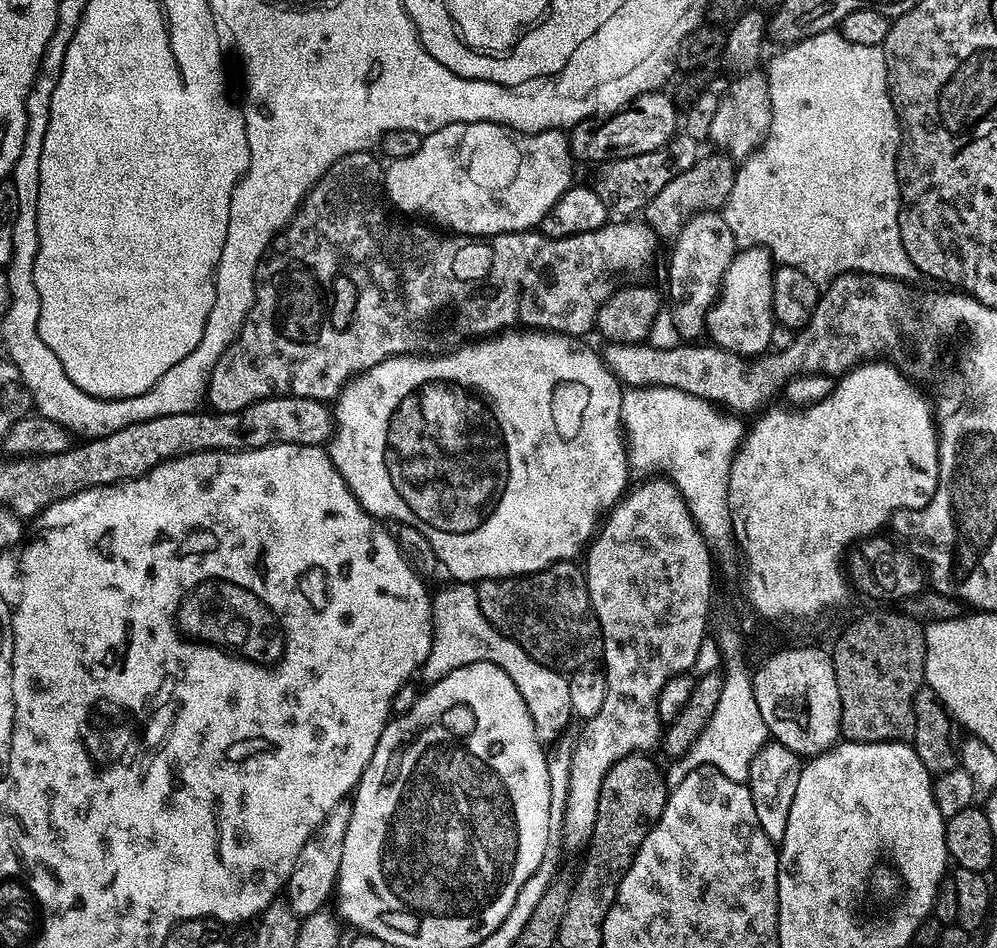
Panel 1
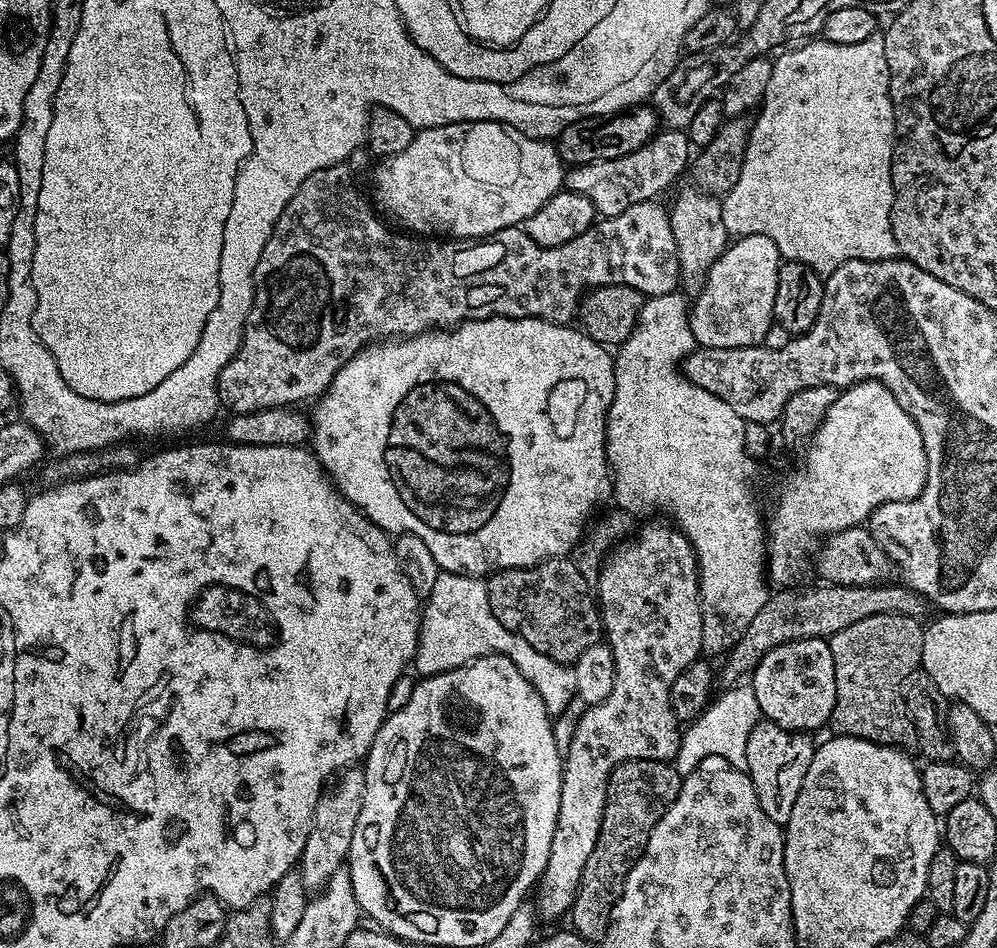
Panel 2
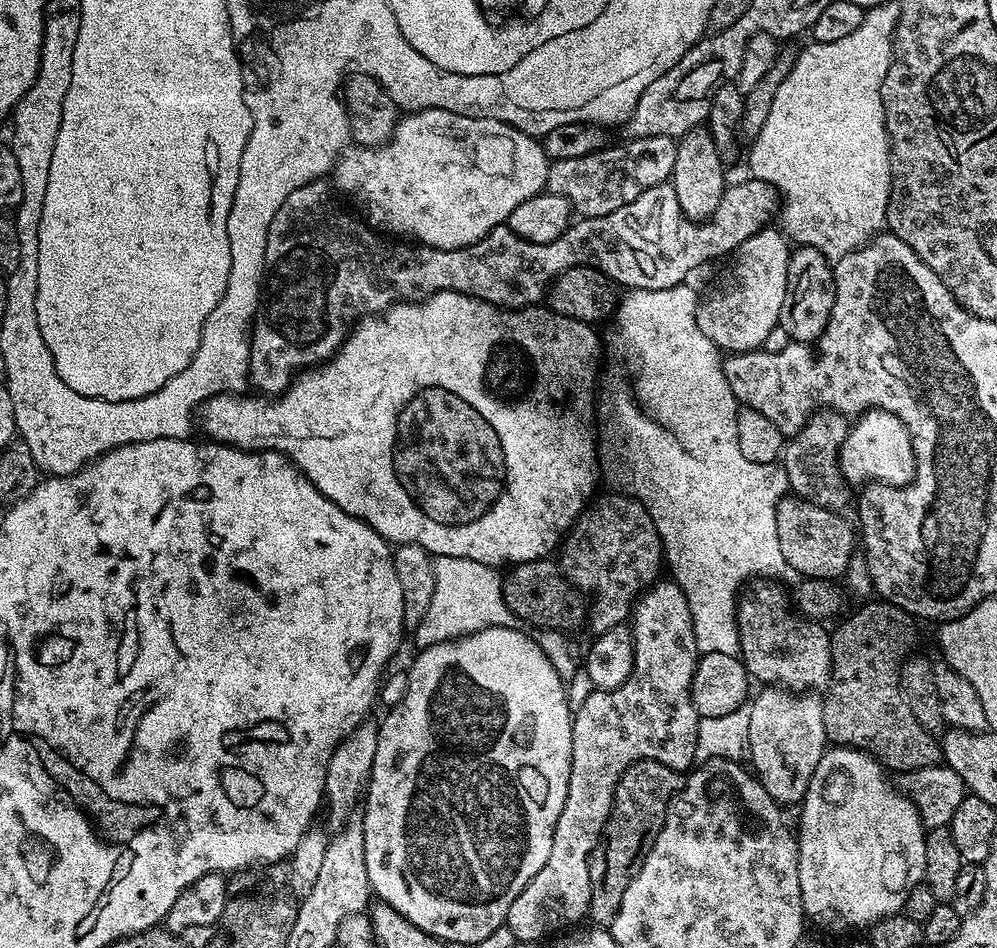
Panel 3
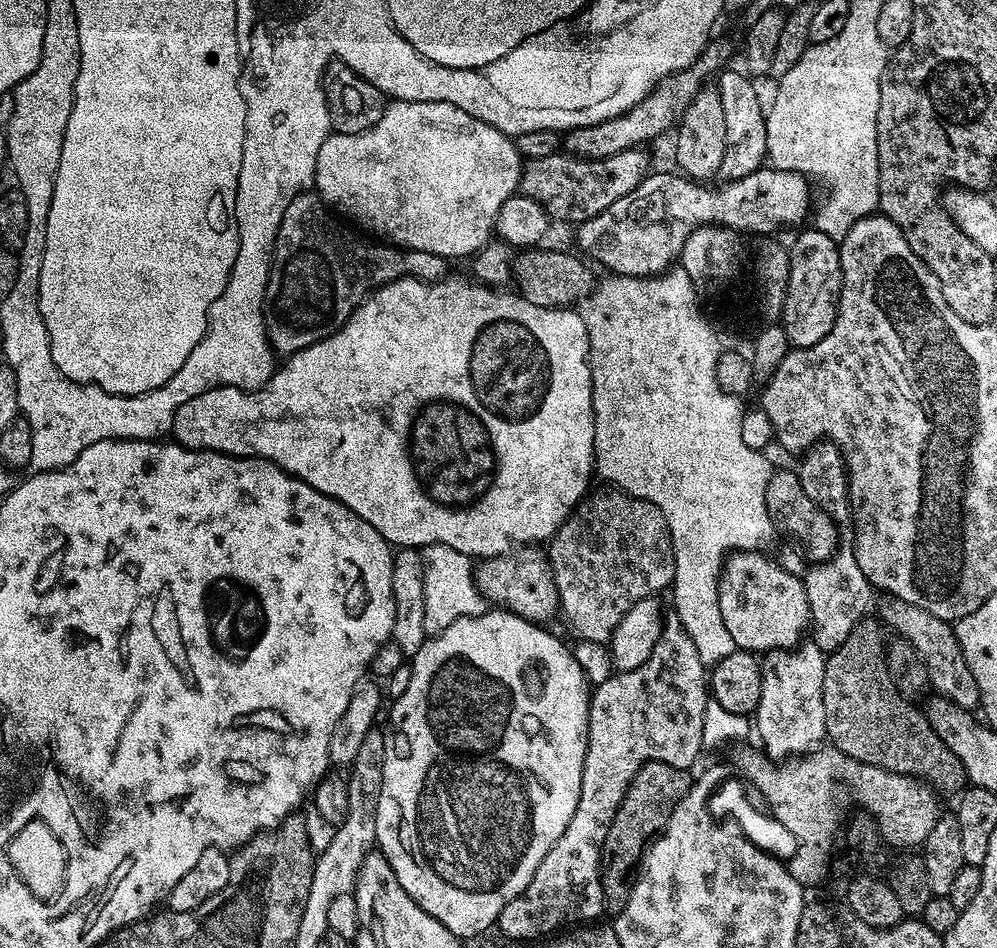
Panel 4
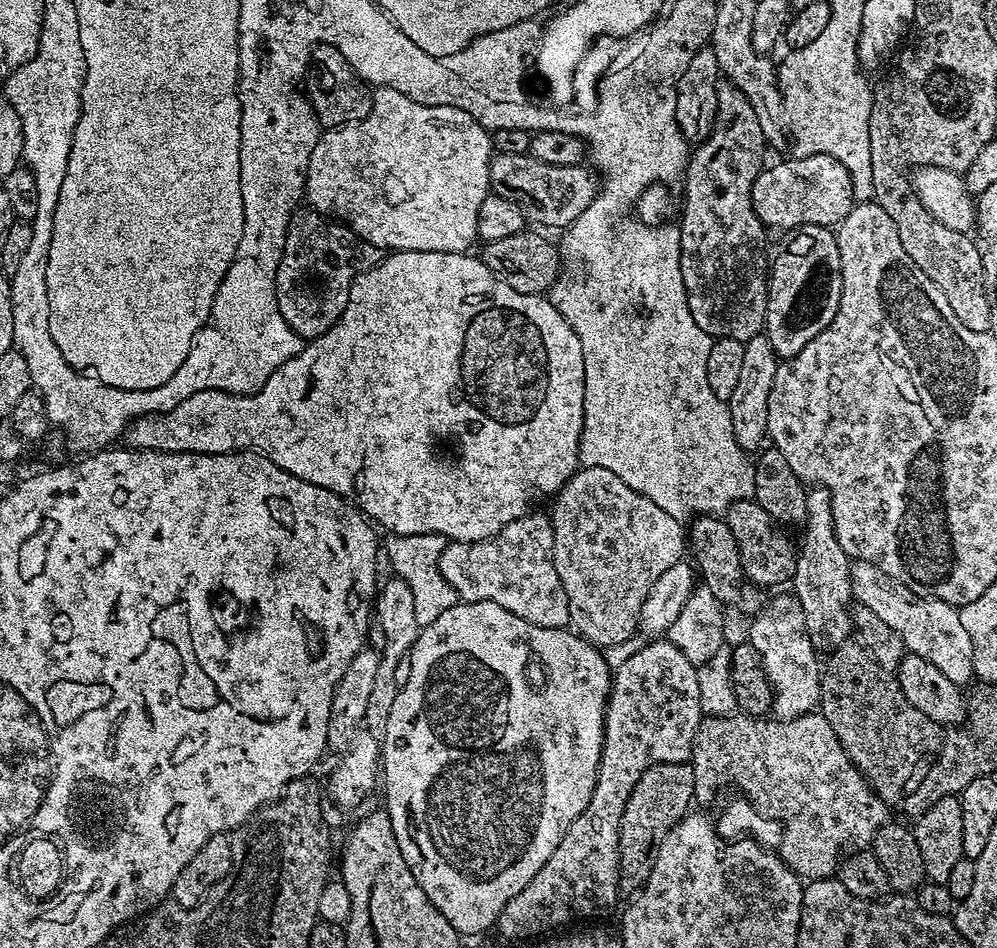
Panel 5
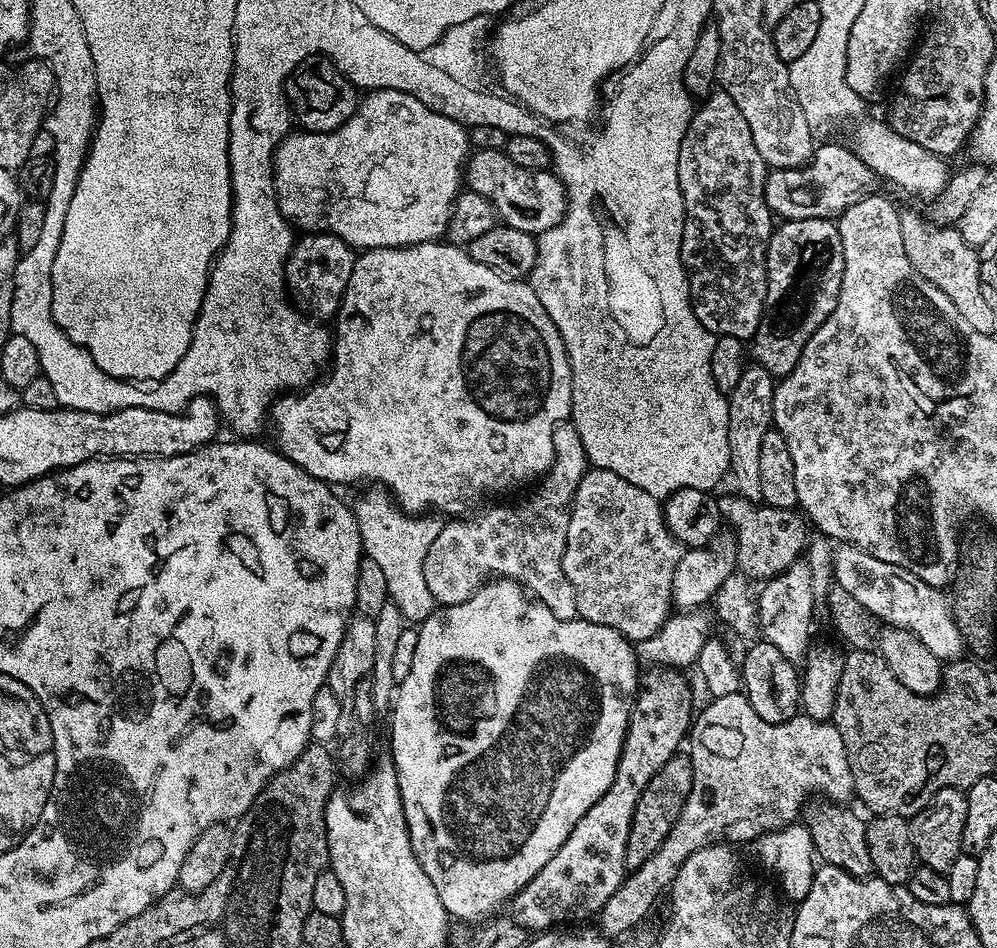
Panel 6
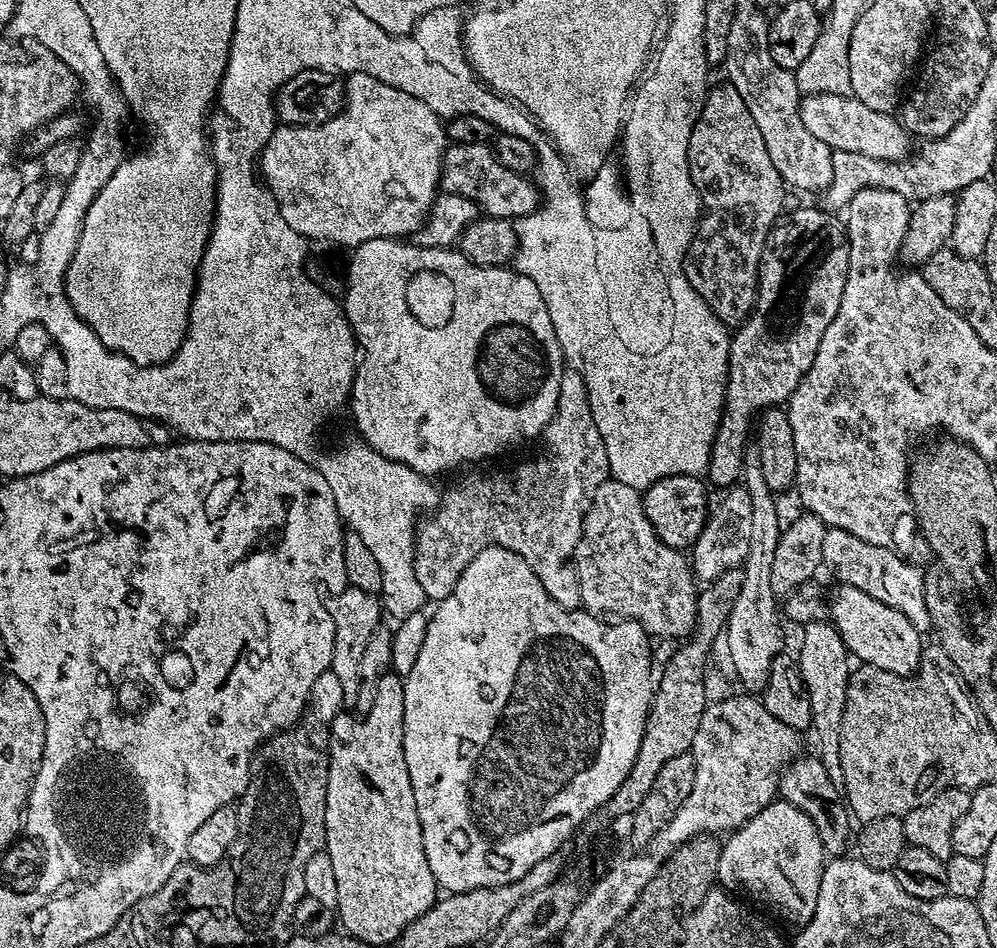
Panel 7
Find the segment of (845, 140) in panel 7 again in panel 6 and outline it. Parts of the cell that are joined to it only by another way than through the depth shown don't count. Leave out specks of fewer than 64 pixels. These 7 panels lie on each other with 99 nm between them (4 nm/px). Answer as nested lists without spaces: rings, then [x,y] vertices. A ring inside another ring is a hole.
[[[883,119],[863,120],[855,125],[856,137],[850,141],[856,156],[862,158],[862,162],[866,162],[868,169],[875,172],[877,177],[884,179],[885,176],[890,183],[897,184],[902,191],[909,192],[912,196],[921,196],[921,201],[933,200],[948,181],[950,168],[944,165],[947,163],[930,150],[918,146],[918,142],[910,142],[910,138],[902,138],[902,134],[898,134],[891,124]]]

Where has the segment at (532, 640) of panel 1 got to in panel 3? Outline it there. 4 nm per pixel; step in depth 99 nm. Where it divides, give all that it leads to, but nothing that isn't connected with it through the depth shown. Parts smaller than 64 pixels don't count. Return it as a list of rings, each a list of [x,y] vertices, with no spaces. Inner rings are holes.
[[[545,558],[517,564],[509,572],[511,573],[505,577],[502,584],[504,601],[519,621],[524,620],[542,630],[552,628],[563,632],[571,632],[570,630],[583,625],[586,618],[583,596],[565,579],[553,559]]]

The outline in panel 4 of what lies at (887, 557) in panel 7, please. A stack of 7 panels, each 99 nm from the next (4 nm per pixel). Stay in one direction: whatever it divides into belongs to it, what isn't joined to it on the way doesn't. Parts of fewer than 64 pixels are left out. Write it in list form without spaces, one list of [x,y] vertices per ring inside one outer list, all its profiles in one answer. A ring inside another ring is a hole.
[[[895,598],[885,599],[881,606],[879,619],[889,629],[896,631],[897,637],[909,640],[923,658],[924,665],[928,667],[928,678],[931,687],[941,696],[958,706],[972,710],[980,703],[978,682],[974,682],[974,674],[970,674],[970,666],[966,666],[966,658],[962,646],[958,646],[953,625],[942,618],[934,618],[926,610],[918,606],[910,606],[910,602],[902,602]]]

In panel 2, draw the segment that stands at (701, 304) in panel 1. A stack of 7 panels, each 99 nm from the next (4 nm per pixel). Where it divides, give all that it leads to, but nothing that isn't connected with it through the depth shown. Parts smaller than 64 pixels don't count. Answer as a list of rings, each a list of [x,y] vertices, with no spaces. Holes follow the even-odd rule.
[[[695,186],[687,187],[682,189],[677,194],[676,201],[670,204],[668,221],[674,234],[676,257],[680,263],[679,283],[689,294],[695,294],[702,290],[710,266],[714,266],[716,259],[728,247],[730,225],[724,220],[724,205],[717,197],[701,192]]]

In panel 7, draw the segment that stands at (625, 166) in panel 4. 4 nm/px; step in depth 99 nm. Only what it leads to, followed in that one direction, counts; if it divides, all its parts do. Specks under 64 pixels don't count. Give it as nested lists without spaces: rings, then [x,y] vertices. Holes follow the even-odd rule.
[[[449,143],[440,159],[440,192],[458,194],[470,198],[483,215],[497,216],[503,220],[512,220],[535,212],[542,196],[527,175],[506,170],[488,144],[454,144]]]

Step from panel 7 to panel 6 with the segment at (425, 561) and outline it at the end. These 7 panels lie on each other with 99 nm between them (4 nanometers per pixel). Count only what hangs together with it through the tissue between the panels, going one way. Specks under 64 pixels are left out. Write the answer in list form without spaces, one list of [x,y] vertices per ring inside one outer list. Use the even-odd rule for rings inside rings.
[[[571,422],[562,423],[554,430],[552,464],[548,471],[539,477],[535,485],[537,488],[525,500],[516,500],[513,504],[496,504],[485,512],[477,511],[463,518],[449,519],[441,527],[438,538],[434,538],[430,550],[426,550],[426,562],[422,566],[422,570],[426,573],[426,586],[430,594],[434,594],[437,605],[447,606],[466,602],[480,589],[482,582],[489,578],[503,578],[515,580],[525,592],[546,605],[550,614],[554,614],[554,618],[577,619],[574,586],[570,586],[570,578],[566,578],[566,570],[562,566],[562,554],[566,546],[566,530],[572,513],[572,499],[578,490],[578,482],[582,482],[584,473],[589,467],[588,455],[582,446],[582,438],[578,438],[578,430]]]

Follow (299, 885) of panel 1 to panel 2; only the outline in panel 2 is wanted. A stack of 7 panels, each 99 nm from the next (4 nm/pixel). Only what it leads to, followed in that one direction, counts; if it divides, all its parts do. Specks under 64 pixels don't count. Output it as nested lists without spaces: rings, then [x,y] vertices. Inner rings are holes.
[[[349,766],[335,777],[331,787],[321,795],[314,810],[312,829],[298,861],[301,882],[308,890],[324,888],[333,874],[345,867],[350,850],[350,838],[354,838],[354,826],[358,826],[358,814],[362,814],[365,794],[366,778],[363,767]]]

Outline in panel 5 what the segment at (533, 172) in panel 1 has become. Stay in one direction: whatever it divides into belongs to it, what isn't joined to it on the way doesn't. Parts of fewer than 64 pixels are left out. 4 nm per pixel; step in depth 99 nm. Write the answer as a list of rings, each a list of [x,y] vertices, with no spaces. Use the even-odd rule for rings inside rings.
[[[377,87],[372,93],[370,114],[357,124],[347,124],[344,128],[325,131],[317,139],[314,150],[308,156],[308,177],[304,183],[306,200],[321,216],[327,216],[344,224],[356,236],[362,237],[365,244],[373,244],[381,250],[392,252],[463,252],[467,253],[472,243],[477,243],[480,231],[480,211],[482,202],[490,195],[490,166],[492,165],[492,137],[489,129],[481,126],[467,108],[454,106],[426,106],[398,94],[398,90]]]

